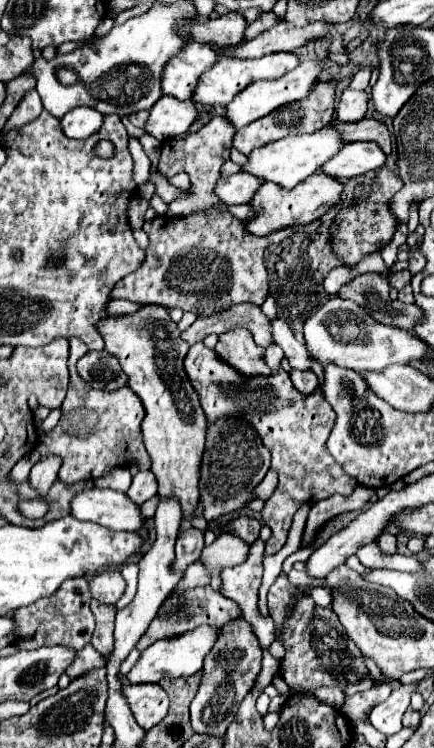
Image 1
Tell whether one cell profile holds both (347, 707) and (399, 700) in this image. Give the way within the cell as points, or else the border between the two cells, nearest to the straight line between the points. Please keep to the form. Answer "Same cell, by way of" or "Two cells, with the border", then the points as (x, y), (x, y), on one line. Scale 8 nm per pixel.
Two cells, with the border (367, 720), (369, 712), (376, 705), (382, 703), (382, 701), (386, 701), (393, 690)

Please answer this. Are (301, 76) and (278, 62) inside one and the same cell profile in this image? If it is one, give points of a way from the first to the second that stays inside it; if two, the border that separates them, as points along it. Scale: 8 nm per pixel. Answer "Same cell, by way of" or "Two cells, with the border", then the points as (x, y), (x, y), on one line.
Two cells, with the border (236, 97), (246, 87), (251, 86), (252, 83), (260, 82), (261, 80), (280, 79), (280, 77), (296, 69), (300, 63)

